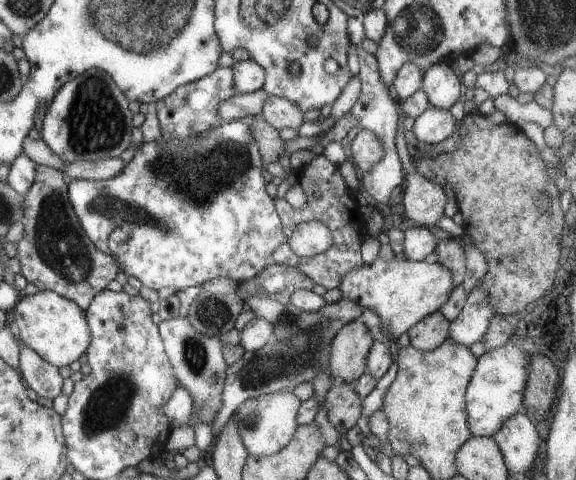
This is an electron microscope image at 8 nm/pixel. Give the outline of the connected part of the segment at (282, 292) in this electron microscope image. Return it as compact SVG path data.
M270 262L266 268L263 268L254 278L245 280L244 282L239 283L236 295L245 300L248 297L272 297L278 298L280 302L283 302L285 305L291 302L291 294L298 289L308 289L312 290L314 288L315 282L309 277L306 276L300 270L292 268L288 265L281 265L278 263Z

